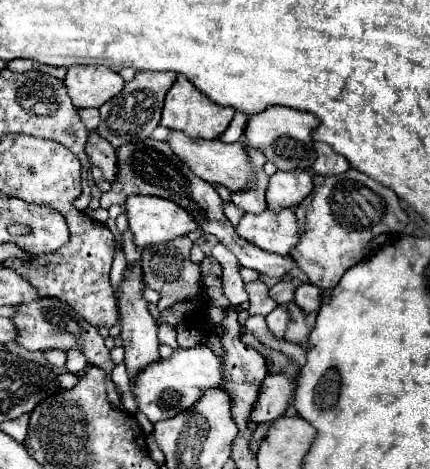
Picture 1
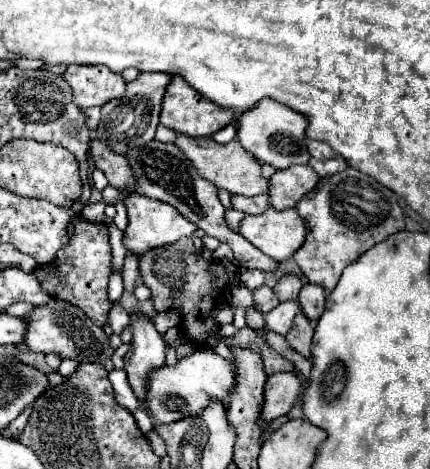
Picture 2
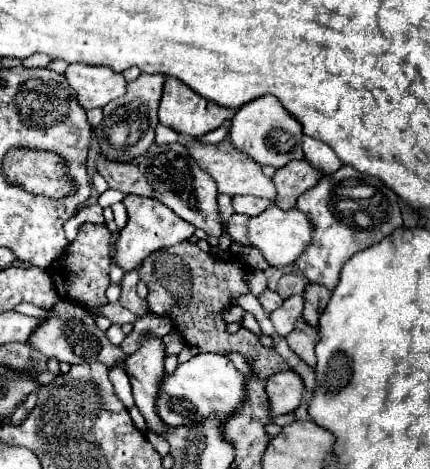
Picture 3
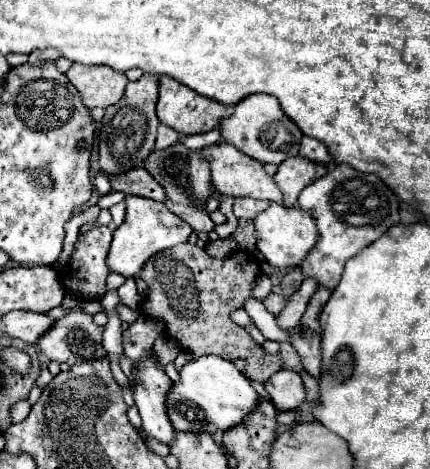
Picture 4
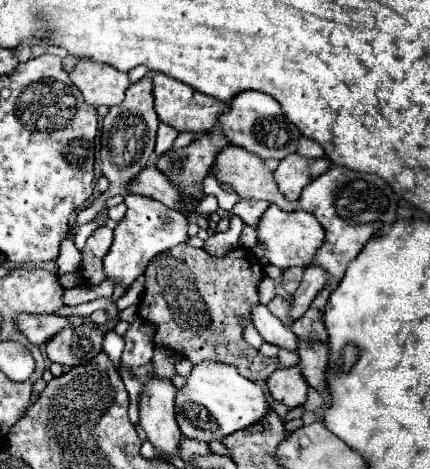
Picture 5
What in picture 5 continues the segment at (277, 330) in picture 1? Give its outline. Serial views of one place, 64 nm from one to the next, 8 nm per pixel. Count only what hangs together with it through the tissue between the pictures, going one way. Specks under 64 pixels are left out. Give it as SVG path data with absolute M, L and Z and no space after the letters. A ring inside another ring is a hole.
M308 266L304 270L304 278L302 278L298 290L294 292L294 302L292 302L292 316L294 316L294 320L300 318L306 312L306 308L312 304L316 294L324 286L328 286L328 280L330 280L328 272L324 268L320 268L320 266Z

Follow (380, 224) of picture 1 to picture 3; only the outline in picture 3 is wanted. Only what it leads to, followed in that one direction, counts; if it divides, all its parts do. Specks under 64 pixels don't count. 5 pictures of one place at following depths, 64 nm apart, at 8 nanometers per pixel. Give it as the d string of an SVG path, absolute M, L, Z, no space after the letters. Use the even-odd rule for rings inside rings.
M342 166L334 174L322 176L316 186L298 198L298 210L314 224L314 236L312 244L296 260L296 266L312 284L322 284L328 290L336 288L342 266L358 250L380 242L388 232L402 226L398 196L374 176L362 174L352 166Z

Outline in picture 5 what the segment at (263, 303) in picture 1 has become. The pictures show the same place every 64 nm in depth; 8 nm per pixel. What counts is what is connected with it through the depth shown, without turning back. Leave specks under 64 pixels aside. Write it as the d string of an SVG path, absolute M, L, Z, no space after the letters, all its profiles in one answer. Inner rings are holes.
M276 296L276 298L268 304L268 310L270 310L270 312L274 312L274 314L276 314L276 318L280 318L286 326L292 326L290 308L292 308L290 300L286 300L286 298L282 298L282 296Z

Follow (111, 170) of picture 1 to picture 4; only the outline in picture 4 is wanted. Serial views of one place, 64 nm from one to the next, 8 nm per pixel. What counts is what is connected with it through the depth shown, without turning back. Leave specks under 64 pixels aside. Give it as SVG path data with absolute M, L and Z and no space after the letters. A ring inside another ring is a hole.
M138 168L136 172L128 172L128 176L116 176L116 180L110 180L112 188L124 194L138 194L150 200L158 200L158 202L166 202L166 190L154 180L154 176L144 170Z

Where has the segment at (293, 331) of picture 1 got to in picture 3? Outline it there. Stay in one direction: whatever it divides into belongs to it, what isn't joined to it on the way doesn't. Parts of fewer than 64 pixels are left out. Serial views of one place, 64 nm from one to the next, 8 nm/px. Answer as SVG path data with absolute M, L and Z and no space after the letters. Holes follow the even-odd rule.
M300 318L296 322L296 328L292 334L286 336L288 340L288 346L310 366L310 368L316 368L316 354L314 354L314 348L316 348L316 342L318 342L318 330L304 324L304 320Z

